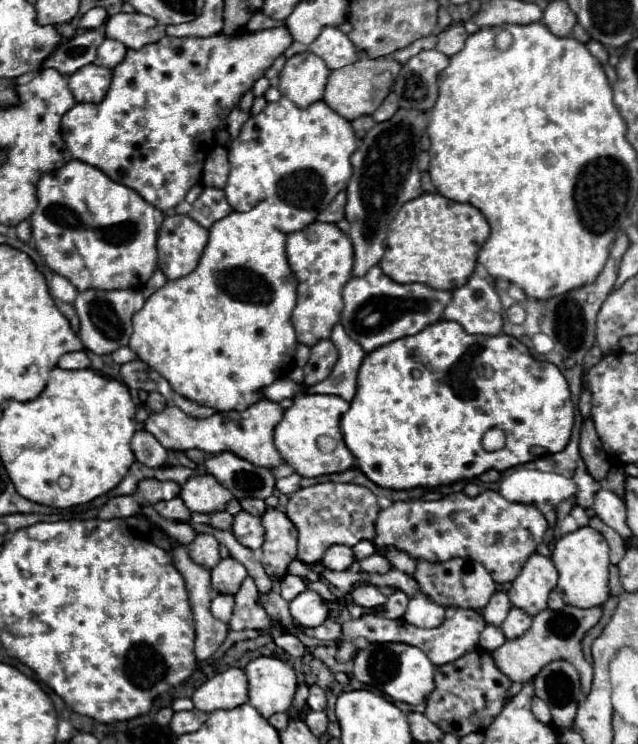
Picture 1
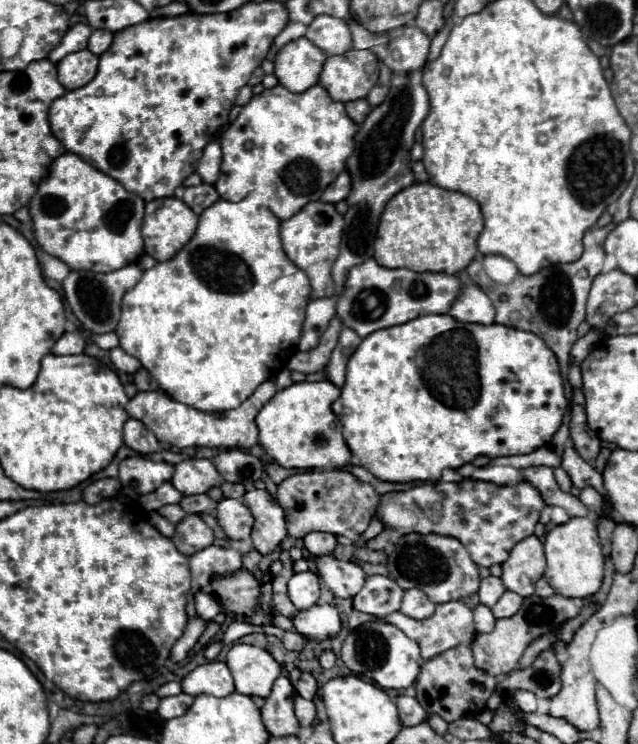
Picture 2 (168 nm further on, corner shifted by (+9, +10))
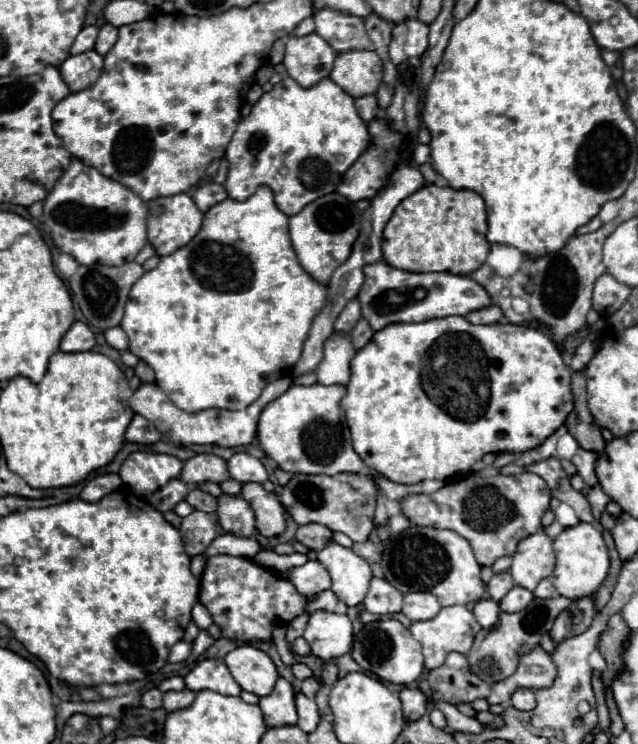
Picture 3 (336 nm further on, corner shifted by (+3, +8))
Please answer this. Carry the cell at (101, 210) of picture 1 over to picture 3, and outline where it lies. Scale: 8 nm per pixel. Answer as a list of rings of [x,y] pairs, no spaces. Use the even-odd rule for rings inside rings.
[[[72,158],[70,166],[64,170],[62,178],[58,178],[58,186],[48,194],[44,200],[44,224],[50,226],[52,240],[58,248],[62,248],[66,254],[72,254],[80,264],[108,264],[108,266],[120,266],[122,262],[132,262],[136,254],[146,246],[146,216],[148,206],[138,194],[134,194],[130,188],[122,186],[120,182],[114,182],[112,178],[102,176],[92,166],[86,166],[78,158]]]

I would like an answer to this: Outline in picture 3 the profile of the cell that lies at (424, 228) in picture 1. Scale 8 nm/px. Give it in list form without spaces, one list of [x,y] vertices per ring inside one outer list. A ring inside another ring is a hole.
[[[426,184],[404,198],[384,228],[384,260],[406,272],[452,272],[470,274],[478,270],[490,252],[486,240],[486,206],[472,190]]]

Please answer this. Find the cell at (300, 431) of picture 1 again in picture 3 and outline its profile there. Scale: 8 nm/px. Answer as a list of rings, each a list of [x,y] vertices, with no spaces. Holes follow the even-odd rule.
[[[292,384],[280,398],[272,400],[264,406],[260,420],[258,420],[258,442],[260,448],[286,472],[302,472],[302,474],[340,474],[340,472],[356,472],[364,466],[364,462],[358,458],[358,454],[352,448],[350,430],[342,430],[342,410],[340,400],[346,394],[344,386],[298,386]]]

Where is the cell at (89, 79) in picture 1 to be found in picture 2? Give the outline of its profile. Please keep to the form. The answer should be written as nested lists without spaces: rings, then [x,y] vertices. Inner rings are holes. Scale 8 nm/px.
[[[88,50],[68,54],[58,62],[58,80],[66,90],[80,88],[88,84],[98,72],[98,56]]]

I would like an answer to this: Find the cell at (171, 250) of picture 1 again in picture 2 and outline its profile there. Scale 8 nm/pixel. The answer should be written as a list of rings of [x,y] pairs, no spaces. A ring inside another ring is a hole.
[[[160,198],[152,200],[146,204],[146,214],[144,214],[144,226],[142,226],[142,236],[144,236],[144,250],[158,262],[166,262],[174,258],[192,238],[198,226],[198,216],[178,198]]]

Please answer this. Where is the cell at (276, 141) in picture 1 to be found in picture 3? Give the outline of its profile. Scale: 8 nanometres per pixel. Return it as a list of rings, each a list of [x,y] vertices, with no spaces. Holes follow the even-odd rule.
[[[284,76],[270,92],[266,92],[252,106],[252,112],[238,124],[238,130],[234,132],[234,138],[226,148],[230,170],[224,188],[230,198],[246,200],[250,198],[250,194],[254,194],[254,190],[260,184],[266,184],[274,192],[276,206],[284,214],[294,216],[298,214],[298,210],[302,210],[302,206],[314,202],[314,198],[334,192],[344,172],[366,150],[368,142],[370,142],[368,126],[358,116],[354,108],[354,98],[346,94],[338,84],[334,84],[330,78],[322,78],[318,84],[302,88],[294,78]]]

